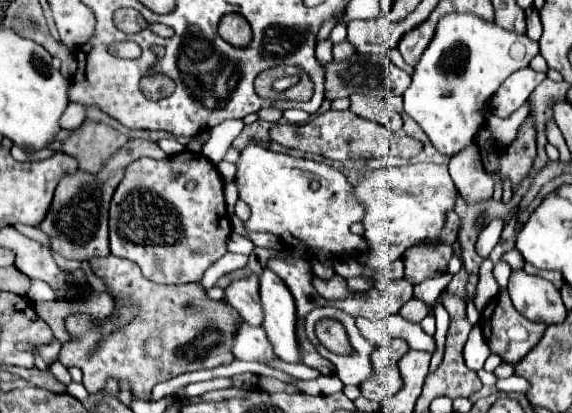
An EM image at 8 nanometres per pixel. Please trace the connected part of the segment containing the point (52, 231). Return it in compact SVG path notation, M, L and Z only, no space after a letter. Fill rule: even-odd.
M132 139L128 141L122 149L118 149L98 173L88 173L88 171L74 171L74 173L64 173L60 179L54 201L44 217L44 221L38 225L48 237L50 237L50 249L56 251L58 255L66 259L76 259L76 261L86 261L92 257L104 257L110 253L108 249L108 207L112 193L116 191L116 185L124 177L126 165L140 157L152 157L152 159L164 159L166 153L154 143L154 141L144 141L144 139Z

